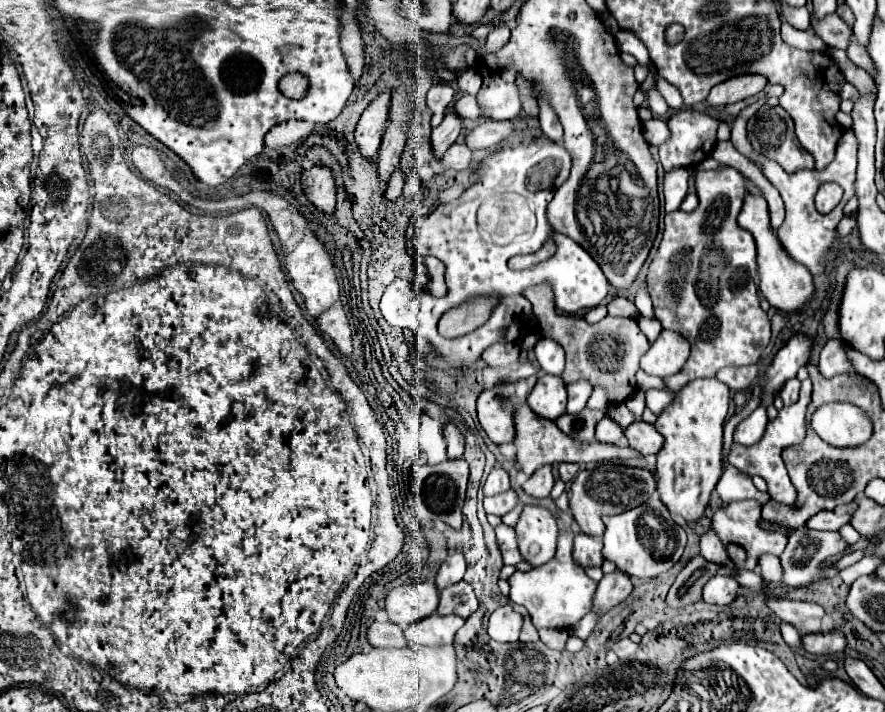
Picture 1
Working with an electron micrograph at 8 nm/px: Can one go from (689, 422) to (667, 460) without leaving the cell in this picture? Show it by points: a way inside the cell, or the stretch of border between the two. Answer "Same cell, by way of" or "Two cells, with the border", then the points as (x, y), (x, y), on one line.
Same cell, by way of (679, 445)

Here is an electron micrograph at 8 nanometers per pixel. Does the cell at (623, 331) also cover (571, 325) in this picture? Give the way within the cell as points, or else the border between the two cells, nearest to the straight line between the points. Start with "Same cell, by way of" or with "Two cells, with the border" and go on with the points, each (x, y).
Same cell, by way of (597, 330)

